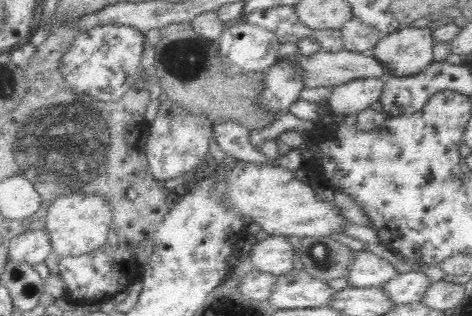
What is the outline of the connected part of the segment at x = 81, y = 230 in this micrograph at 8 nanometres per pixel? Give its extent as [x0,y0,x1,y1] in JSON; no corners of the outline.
[44,192,112,259]

